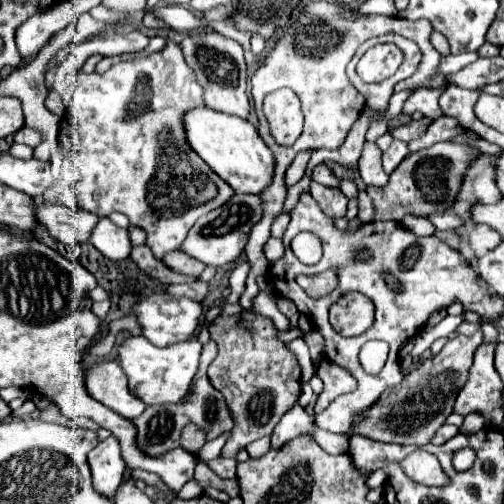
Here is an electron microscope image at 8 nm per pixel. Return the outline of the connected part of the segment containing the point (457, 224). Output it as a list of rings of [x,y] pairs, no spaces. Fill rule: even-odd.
[[[434,213],[431,217],[427,217],[437,230],[446,231],[446,230],[457,230],[463,226],[463,221],[449,213]]]

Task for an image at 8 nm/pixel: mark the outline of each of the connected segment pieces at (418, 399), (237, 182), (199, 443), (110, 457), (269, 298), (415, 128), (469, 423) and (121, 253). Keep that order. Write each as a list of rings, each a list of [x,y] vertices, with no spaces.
[[[475,333],[471,337],[457,335],[447,341],[439,355],[425,359],[417,369],[405,375],[401,385],[381,395],[377,405],[367,411],[367,419],[359,423],[355,433],[363,433],[369,439],[385,443],[403,443],[403,445],[425,445],[431,435],[443,425],[447,415],[453,409],[457,393],[463,389],[469,377],[469,365],[473,365],[473,353],[481,345],[483,335]]]
[[[193,109],[185,115],[185,131],[189,145],[199,153],[199,157],[223,177],[235,193],[261,193],[265,191],[275,173],[275,157],[265,141],[259,137],[253,123],[241,117],[217,113],[213,109]]]
[[[187,425],[183,429],[183,435],[181,435],[181,443],[183,443],[183,449],[197,455],[199,449],[203,447],[205,443],[205,433],[201,429],[197,429],[195,425]]]
[[[111,435],[99,441],[99,445],[95,445],[89,451],[87,459],[91,465],[95,491],[99,491],[103,497],[113,499],[117,493],[117,487],[121,485],[123,469],[125,469],[125,461],[123,461],[117,437]]]
[[[260,290],[254,299],[253,312],[269,317],[275,323],[278,330],[288,332],[291,330],[291,324],[288,318],[283,315],[276,303],[276,299],[271,291]]]
[[[422,117],[419,120],[412,120],[409,124],[399,125],[390,133],[394,139],[409,143],[422,136],[430,126],[430,123],[428,122],[428,117]]]
[[[469,413],[465,419],[463,419],[463,425],[461,425],[461,433],[475,433],[479,429],[485,427],[485,419],[480,413]]]
[[[103,217],[99,221],[101,223],[97,223],[97,227],[91,235],[91,245],[95,249],[99,249],[111,261],[129,259],[129,253],[133,249],[131,239],[129,239],[129,231],[113,225],[107,217]]]

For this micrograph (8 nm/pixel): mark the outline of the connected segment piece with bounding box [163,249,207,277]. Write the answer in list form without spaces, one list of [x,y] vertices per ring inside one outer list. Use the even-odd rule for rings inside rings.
[[[175,249],[175,251],[169,251],[165,257],[163,257],[163,263],[179,273],[185,273],[185,275],[191,275],[191,277],[199,277],[203,273],[203,269],[207,267],[205,263],[189,257],[187,253],[181,253],[181,249]]]

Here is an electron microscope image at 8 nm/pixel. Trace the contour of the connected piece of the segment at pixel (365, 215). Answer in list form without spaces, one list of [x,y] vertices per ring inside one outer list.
[[[361,190],[358,192],[358,215],[357,217],[363,224],[369,223],[374,220],[375,207],[366,191]]]

